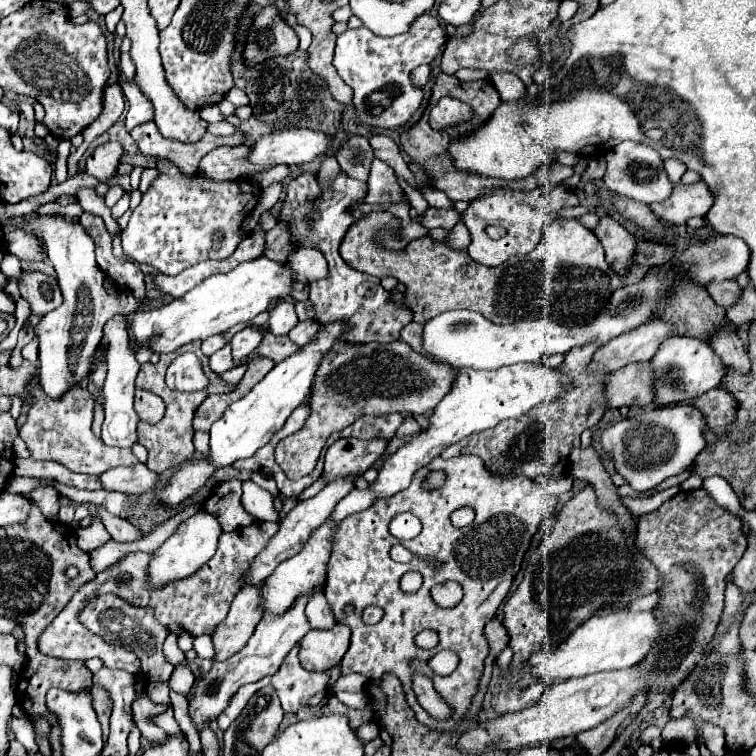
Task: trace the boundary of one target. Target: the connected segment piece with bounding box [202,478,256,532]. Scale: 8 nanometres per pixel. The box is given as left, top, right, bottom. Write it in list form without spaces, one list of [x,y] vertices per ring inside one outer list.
[[[232,478],[222,482],[218,488],[214,488],[206,496],[202,508],[216,512],[216,516],[220,516],[222,530],[232,532],[234,528],[250,526],[256,522],[256,518],[244,510],[240,498],[242,498],[242,484],[238,478]]]

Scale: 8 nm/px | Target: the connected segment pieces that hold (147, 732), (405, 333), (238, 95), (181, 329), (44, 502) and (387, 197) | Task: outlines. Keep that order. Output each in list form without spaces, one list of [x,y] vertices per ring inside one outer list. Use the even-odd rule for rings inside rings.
[[[144,692],[144,696],[138,696],[136,704],[134,704],[134,720],[136,720],[136,726],[140,728],[142,736],[148,738],[150,742],[156,742],[156,744],[162,744],[164,740],[168,740],[168,734],[154,724],[154,716],[158,716],[160,712],[166,712],[168,710],[168,704],[154,704],[148,694]]]
[[[410,322],[410,324],[406,324],[406,326],[402,328],[402,332],[400,332],[400,340],[408,342],[416,352],[420,352],[420,332],[422,332],[422,326]]]
[[[232,88],[232,90],[226,94],[226,100],[230,100],[234,106],[248,106],[248,96],[246,96],[246,92],[242,92],[240,88]]]
[[[260,256],[256,260],[238,264],[234,270],[226,274],[214,274],[206,278],[196,288],[186,292],[182,298],[176,298],[158,310],[138,312],[130,326],[130,338],[138,344],[150,342],[156,352],[166,354],[192,340],[204,340],[236,324],[250,322],[260,312],[268,310],[272,300],[286,300],[294,284],[294,270],[286,262],[276,262],[266,256]]]
[[[52,486],[46,488],[36,488],[30,492],[30,496],[36,500],[40,512],[48,518],[48,520],[56,520],[58,518],[58,510],[60,510],[60,500],[58,500],[58,490]]]
[[[374,158],[372,162],[372,170],[370,170],[370,180],[368,180],[368,194],[364,198],[366,204],[392,204],[392,202],[406,202],[406,192],[402,190],[394,170]]]

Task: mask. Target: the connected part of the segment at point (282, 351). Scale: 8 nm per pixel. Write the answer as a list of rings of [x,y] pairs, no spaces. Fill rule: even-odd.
[[[256,326],[256,328],[264,330],[264,332],[262,332],[262,334],[264,334],[264,338],[262,338],[260,346],[256,348],[256,354],[258,354],[258,356],[268,356],[270,360],[280,362],[280,360],[288,358],[290,354],[298,352],[298,348],[300,348],[300,346],[296,346],[290,338],[274,336],[274,334],[268,330],[268,326]]]

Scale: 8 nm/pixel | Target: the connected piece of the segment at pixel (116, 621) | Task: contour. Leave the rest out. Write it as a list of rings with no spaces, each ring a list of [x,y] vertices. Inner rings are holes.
[[[104,594],[104,596],[92,598],[86,604],[84,612],[80,614],[80,620],[90,632],[98,634],[108,644],[126,648],[130,652],[136,650],[136,656],[142,660],[142,668],[148,668],[148,680],[168,682],[168,676],[172,674],[172,668],[174,668],[172,664],[166,662],[166,658],[162,654],[162,642],[168,634],[168,628],[160,628],[160,624],[156,624],[156,620],[152,616],[152,610],[136,608],[136,606],[130,606],[128,602],[120,600],[118,596]]]

